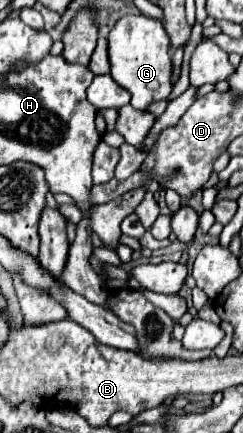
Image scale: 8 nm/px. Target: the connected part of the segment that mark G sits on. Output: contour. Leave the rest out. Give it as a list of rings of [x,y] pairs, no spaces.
[[[122,16],[108,34],[108,60],[110,76],[132,94],[130,104],[144,110],[150,102],[166,100],[172,92],[172,58],[170,38],[160,20],[140,16]]]

